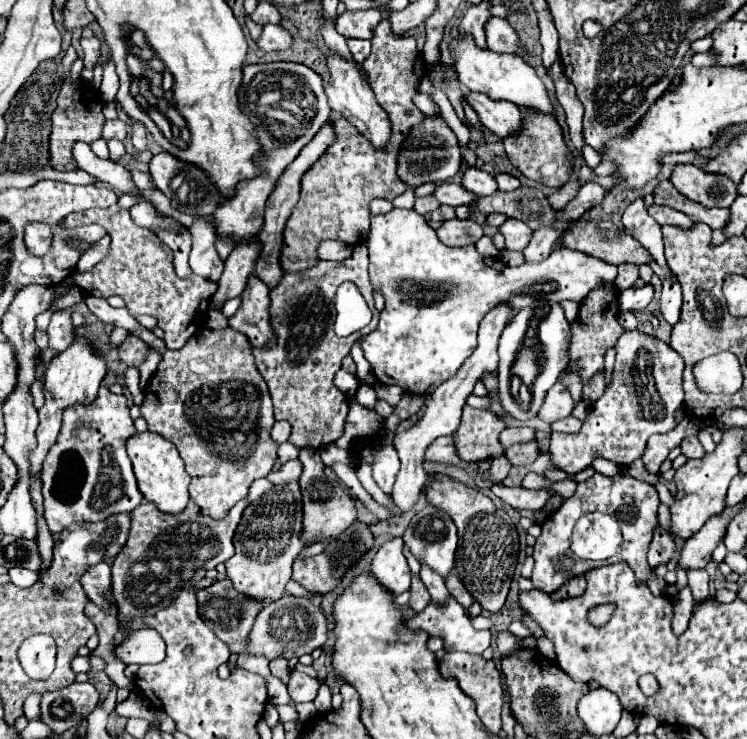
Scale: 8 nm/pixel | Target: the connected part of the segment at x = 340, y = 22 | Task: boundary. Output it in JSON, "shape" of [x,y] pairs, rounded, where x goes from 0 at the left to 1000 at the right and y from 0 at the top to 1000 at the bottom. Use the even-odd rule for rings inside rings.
{"shape":[[[505,12],[494,15],[462,15],[451,23],[451,42],[459,50],[475,53],[497,53],[499,37],[513,26],[513,18]]]}

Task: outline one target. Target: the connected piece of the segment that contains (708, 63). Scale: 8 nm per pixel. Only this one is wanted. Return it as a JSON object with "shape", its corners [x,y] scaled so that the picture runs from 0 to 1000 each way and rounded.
{"shape":[[[944,69],[944,72],[933,72],[925,85],[933,91],[960,91],[960,85],[954,85],[954,80],[960,80],[960,74],[954,74],[954,69]]]}

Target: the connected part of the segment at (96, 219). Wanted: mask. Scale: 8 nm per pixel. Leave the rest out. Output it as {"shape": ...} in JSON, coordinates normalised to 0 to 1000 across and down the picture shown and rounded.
{"shape":[[[149,277],[143,283],[119,283],[108,288],[95,288],[84,307],[111,307],[130,302],[141,307],[149,321],[149,337],[141,350],[124,359],[122,367],[98,369],[98,386],[124,402],[149,402],[159,399],[170,410],[178,426],[202,426],[210,432],[210,440],[221,448],[218,464],[224,472],[242,472],[256,453],[272,445],[274,424],[280,418],[280,405],[290,391],[290,383],[280,378],[269,378],[264,372],[253,372],[240,378],[232,364],[232,342],[221,334],[210,318],[194,307],[183,307],[173,286],[162,277]]]}

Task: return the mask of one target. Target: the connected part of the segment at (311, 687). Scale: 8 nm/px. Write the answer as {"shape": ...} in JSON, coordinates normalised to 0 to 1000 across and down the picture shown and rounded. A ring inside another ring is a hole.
{"shape":[[[390,908],[387,922],[384,922],[384,935],[392,951],[406,951],[406,949],[419,949],[424,940],[430,922],[419,919],[403,908]]]}

